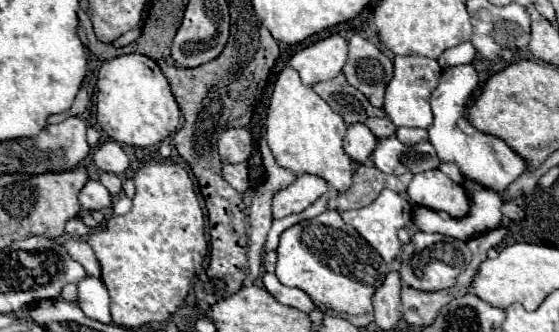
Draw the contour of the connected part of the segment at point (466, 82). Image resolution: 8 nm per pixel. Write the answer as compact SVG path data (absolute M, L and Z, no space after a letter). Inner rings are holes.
M472 64L454 66L440 74L440 84L430 98L434 114L434 124L428 128L430 144L436 148L440 162L456 164L464 178L474 180L488 190L502 192L508 184L512 184L518 176L522 176L522 172L526 172L528 166L518 152L510 150L510 146L506 148L506 142L502 142L492 134L480 132L470 124L470 120L462 110L462 92L476 92L476 90L478 90L478 74L472 68Z

